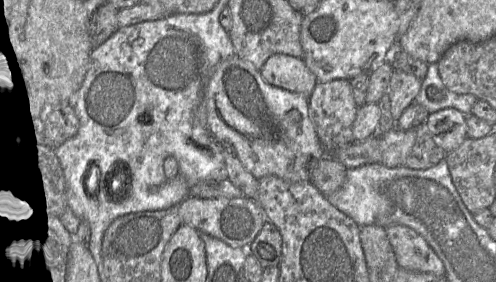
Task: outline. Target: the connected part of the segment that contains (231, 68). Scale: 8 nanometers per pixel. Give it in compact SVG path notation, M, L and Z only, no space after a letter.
M236 55L220 62L208 78L206 117L211 135L230 144L256 179L276 176L289 182L309 181L309 163L326 155L309 117L309 99L268 84L253 64Z

